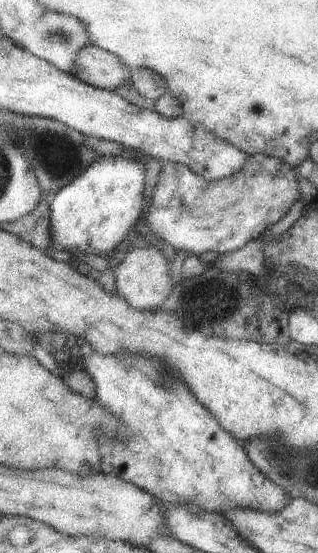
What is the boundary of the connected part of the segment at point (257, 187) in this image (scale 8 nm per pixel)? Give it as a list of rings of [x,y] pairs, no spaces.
[[[256,153],[244,168],[220,180],[206,180],[189,166],[162,161],[156,188],[151,196],[147,226],[157,238],[178,252],[200,256],[204,252],[232,252],[260,238],[271,225],[280,222],[301,198],[300,176],[284,160]]]

